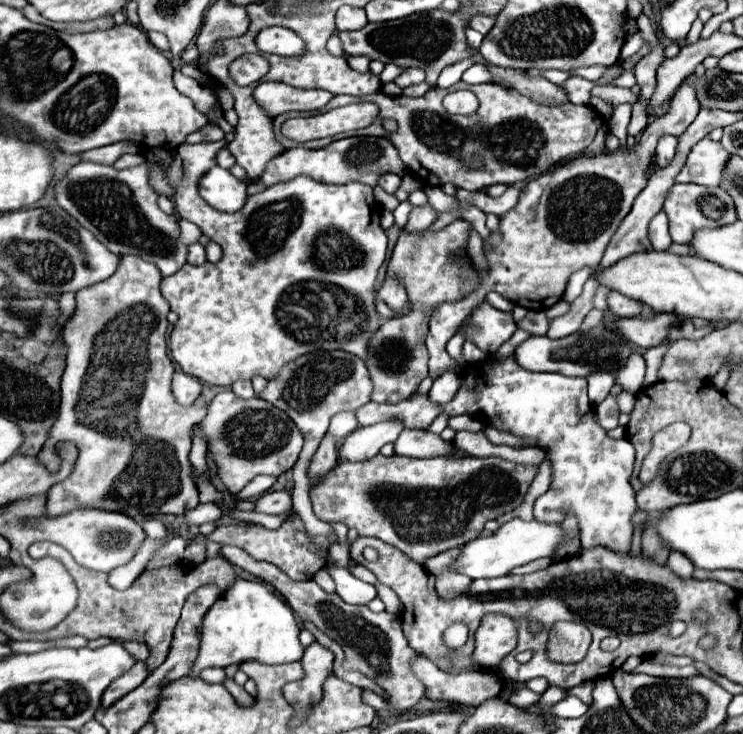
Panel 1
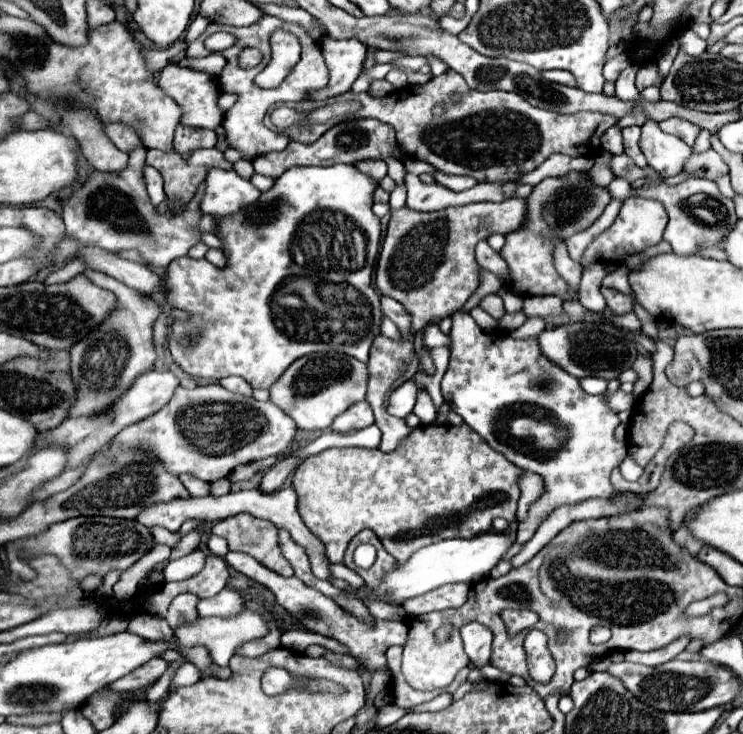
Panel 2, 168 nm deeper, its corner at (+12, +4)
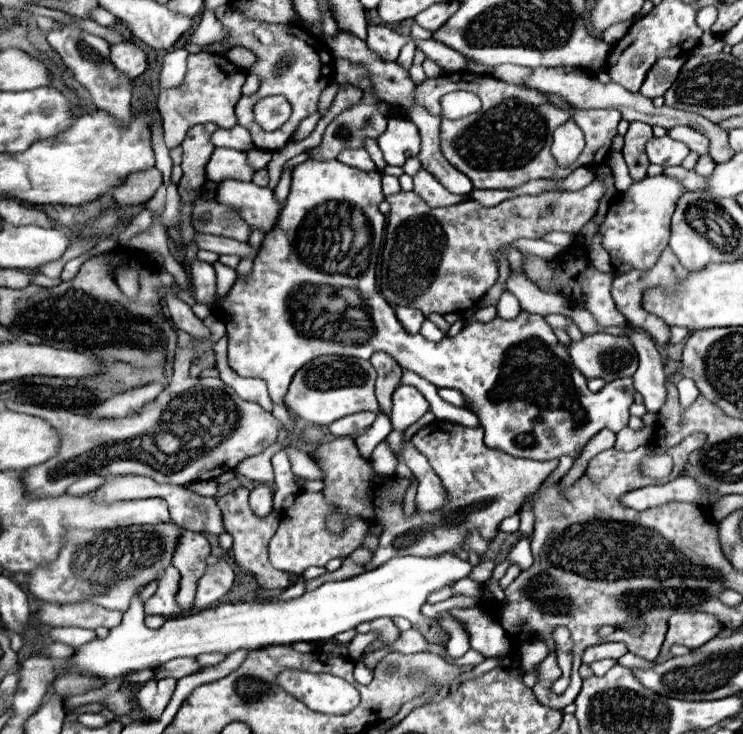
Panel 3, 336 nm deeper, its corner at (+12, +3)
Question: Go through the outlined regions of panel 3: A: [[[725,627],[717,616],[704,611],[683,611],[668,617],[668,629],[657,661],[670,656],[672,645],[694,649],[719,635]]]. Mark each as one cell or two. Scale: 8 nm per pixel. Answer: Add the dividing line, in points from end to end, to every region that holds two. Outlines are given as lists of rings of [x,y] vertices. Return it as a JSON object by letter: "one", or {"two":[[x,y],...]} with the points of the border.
{"A":"one"}

